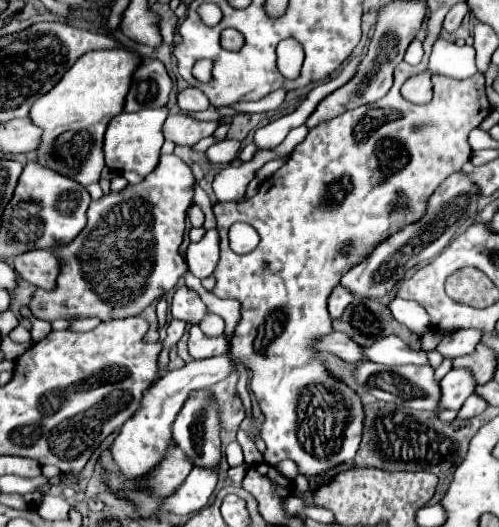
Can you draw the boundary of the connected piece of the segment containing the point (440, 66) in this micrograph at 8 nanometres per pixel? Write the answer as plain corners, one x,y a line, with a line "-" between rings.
437,39
429,57
427,71
431,75
449,75
453,79
467,79
477,73
475,49
471,45
455,45
445,39

